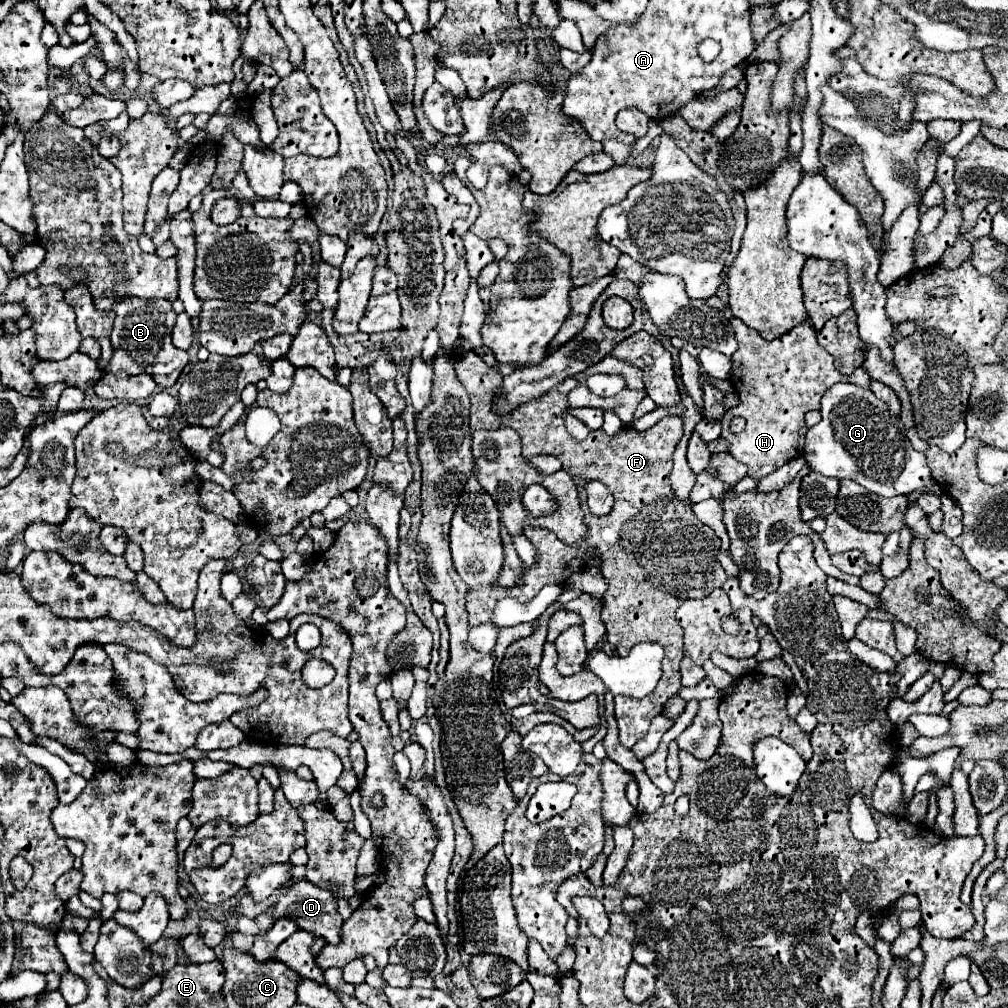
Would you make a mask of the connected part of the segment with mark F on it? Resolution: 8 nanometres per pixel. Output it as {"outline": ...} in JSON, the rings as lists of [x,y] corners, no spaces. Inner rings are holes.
{"outline":[[[469,353],[455,361],[455,371],[471,397],[470,433],[481,429],[496,430],[501,425],[513,427],[521,437],[522,455],[525,459],[543,453],[557,457],[563,463],[563,469],[571,473],[573,481],[579,487],[584,521],[589,527],[589,535],[577,547],[563,545],[563,541],[543,527],[527,525],[523,529],[523,535],[537,549],[535,563],[531,567],[523,567],[523,575],[513,587],[501,587],[495,583],[469,589],[469,621],[487,621],[487,617],[491,617],[495,609],[495,603],[507,595],[525,603],[531,601],[551,581],[559,581],[560,585],[564,585],[571,573],[576,573],[583,566],[589,566],[589,557],[593,553],[601,555],[603,561],[599,569],[607,581],[607,591],[603,595],[603,623],[607,627],[607,641],[617,645],[619,655],[627,655],[631,647],[641,641],[655,641],[665,647],[663,677],[652,693],[643,699],[621,698],[621,695],[614,697],[619,739],[627,749],[631,749],[641,737],[645,737],[651,719],[659,715],[661,709],[667,719],[675,721],[687,705],[679,695],[675,695],[681,689],[679,663],[683,659],[683,629],[675,623],[677,607],[685,599],[707,597],[713,589],[721,587],[727,581],[727,575],[717,561],[719,537],[715,537],[715,531],[709,525],[701,523],[695,517],[692,506],[710,498],[719,500],[723,489],[747,477],[747,465],[737,461],[731,453],[713,455],[709,468],[696,476],[697,481],[689,499],[687,503],[683,503],[675,497],[669,483],[673,451],[683,433],[683,423],[679,417],[667,416],[643,433],[635,431],[631,425],[625,425],[617,435],[607,435],[599,429],[591,431],[585,441],[575,441],[563,425],[563,417],[570,409],[569,391],[577,385],[573,377],[555,385],[537,401],[529,401],[505,415],[499,415],[493,411],[495,393],[503,383],[499,369],[487,367],[479,355]],[[593,479],[603,481],[615,495],[615,507],[609,515],[592,515],[585,504],[583,487],[587,481]]]}

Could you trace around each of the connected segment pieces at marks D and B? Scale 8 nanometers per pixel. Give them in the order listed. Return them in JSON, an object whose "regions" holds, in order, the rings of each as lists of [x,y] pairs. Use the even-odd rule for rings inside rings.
{"regions":[[[[301,879],[301,881],[295,881],[293,885],[289,887],[283,887],[283,889],[277,889],[271,897],[267,897],[265,901],[253,901],[251,895],[245,895],[239,903],[239,907],[235,909],[235,915],[247,915],[247,917],[257,917],[261,913],[267,911],[267,907],[273,907],[273,921],[281,919],[281,917],[287,917],[287,919],[293,919],[297,923],[299,929],[303,931],[311,931],[315,933],[317,937],[323,937],[327,943],[333,943],[337,945],[341,941],[339,937],[339,929],[343,925],[343,919],[341,915],[337,913],[337,899],[335,895],[329,891],[329,889],[323,889],[307,879]]],[[[115,291],[103,293],[95,297],[95,307],[99,311],[115,311],[115,323],[111,333],[113,357],[103,367],[105,371],[127,371],[127,373],[149,373],[157,385],[171,387],[179,375],[183,373],[185,365],[189,363],[189,353],[179,351],[171,343],[171,329],[175,325],[175,311],[169,301],[165,299],[137,299],[125,297],[115,301]]]]}

